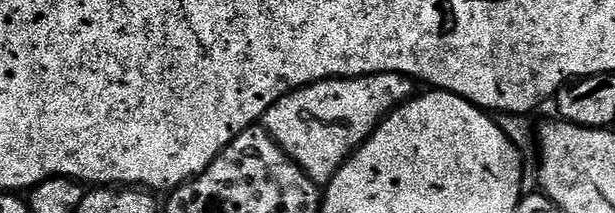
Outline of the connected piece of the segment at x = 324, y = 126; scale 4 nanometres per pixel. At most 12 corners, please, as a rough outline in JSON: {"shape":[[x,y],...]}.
{"shape":[[326,78],[260,125],[319,188],[415,83]]}

